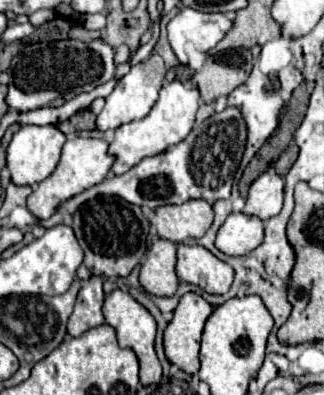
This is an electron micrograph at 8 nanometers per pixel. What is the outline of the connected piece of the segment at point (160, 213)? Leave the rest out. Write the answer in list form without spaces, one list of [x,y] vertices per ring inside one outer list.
[[[188,200],[184,204],[166,204],[154,210],[152,224],[160,238],[170,242],[186,242],[204,236],[214,220],[212,206],[206,200]]]

